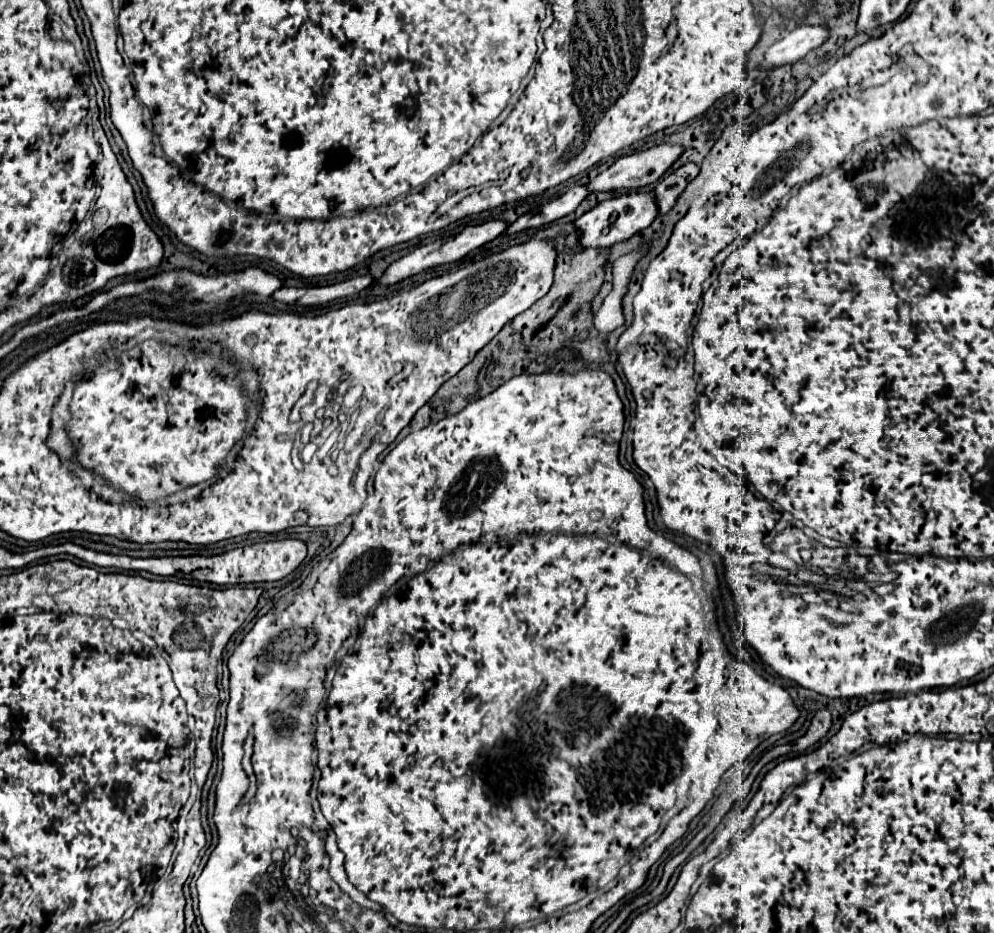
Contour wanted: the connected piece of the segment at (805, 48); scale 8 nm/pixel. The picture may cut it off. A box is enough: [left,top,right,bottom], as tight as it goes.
[763,25,829,69]

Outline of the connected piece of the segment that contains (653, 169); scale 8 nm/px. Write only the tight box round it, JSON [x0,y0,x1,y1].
[589,143,683,191]

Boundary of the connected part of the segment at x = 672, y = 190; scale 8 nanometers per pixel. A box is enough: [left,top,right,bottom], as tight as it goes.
[655,163,699,215]

